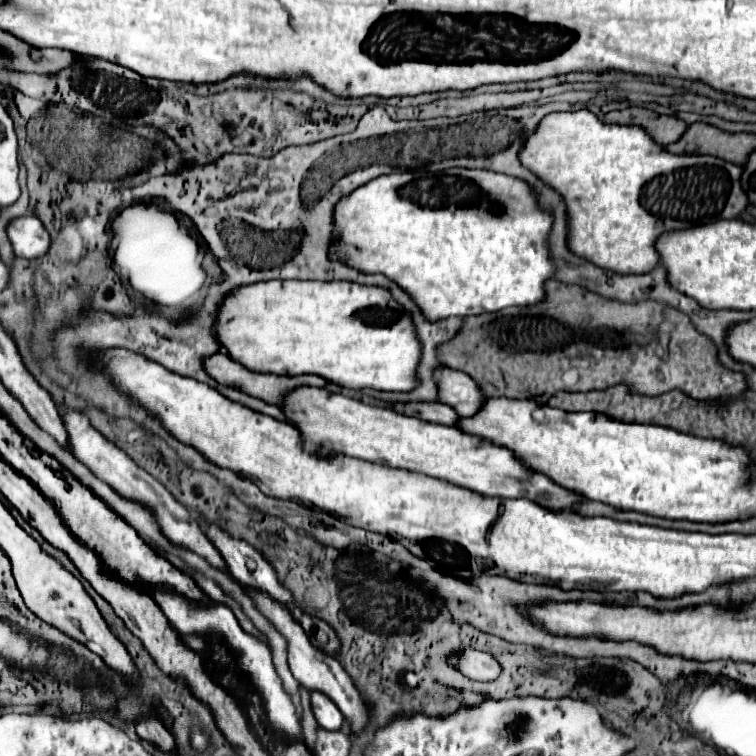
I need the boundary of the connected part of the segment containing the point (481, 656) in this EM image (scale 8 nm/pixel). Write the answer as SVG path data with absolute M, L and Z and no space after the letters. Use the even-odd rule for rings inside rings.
M464 650L456 656L450 658L450 662L462 670L462 674L466 674L472 680L482 680L482 682L492 682L502 674L502 666L500 662L488 654L488 652L478 652L478 650Z

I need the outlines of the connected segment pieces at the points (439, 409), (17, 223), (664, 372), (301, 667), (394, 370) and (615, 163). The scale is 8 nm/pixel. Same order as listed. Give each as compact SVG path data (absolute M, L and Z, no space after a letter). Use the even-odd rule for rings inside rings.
M408 402L408 404L394 404L396 412L408 414L408 416L418 416L422 420L428 422L436 422L436 424L452 424L458 426L460 416L456 414L456 410L452 410L450 406L442 404L442 402Z
M22 216L10 222L8 236L18 258L38 260L48 254L52 236L36 216Z
M550 280L546 290L552 294L536 306L506 308L498 314L480 314L464 320L464 328L454 340L442 344L440 362L452 370L462 370L470 374L490 398L516 398L516 400L536 400L546 404L550 396L558 390L570 392L590 392L606 390L616 384L626 384L628 392L642 396L658 396L670 390L682 390L690 398L710 400L710 398L738 398L748 392L746 376L742 372L718 372L716 370L716 346L710 338L702 336L690 322L690 316L682 314L678 308L660 304L656 300L642 300L636 304L626 304L610 298L602 298L582 286L564 284ZM566 370L578 370L580 378L574 386L564 386L562 374ZM728 374L730 382L722 380Z
M246 588L250 592L250 596L254 598L254 602L258 602L258 608L262 610L262 614L266 614L276 626L278 630L286 636L288 640L288 666L290 666L290 672L294 674L294 678L304 684L308 690L318 690L322 694L326 694L330 700L334 700L334 704L340 708L340 712L344 714L346 722L350 724L352 732L354 734L360 734L368 722L370 722L370 712L364 704L364 700L360 698L352 678L346 674L346 670L342 668L342 664L330 656L326 656L322 650L318 650L316 646L310 644L310 638L306 636L306 632L300 628L298 622L294 622L294 618L286 612L286 608L282 608L278 602L270 600L266 594L258 592L258 590L252 590L252 588Z
M268 280L234 290L224 300L216 322L218 338L230 358L244 362L250 370L262 370L280 376L318 374L346 388L374 388L390 392L410 392L420 386L416 368L422 358L412 314L394 302L390 290L362 286L354 282L312 282L312 280Z
M578 110L578 112L558 112L558 114L548 114L538 130L526 140L522 152L520 152L520 162L532 170L534 174L538 174L542 180L546 180L554 190L558 190L568 204L568 218L570 218L570 250L590 262L594 262L596 266L602 268L610 268L618 274L648 274L650 270L654 270L660 264L660 254L656 250L656 242L662 234L666 232L676 232L676 230L686 230L686 228L694 228L694 226L702 226L702 224L712 224L720 218L738 218L746 206L748 206L748 198L746 192L740 186L740 178L742 178L742 168L726 162L722 158L714 158L714 156L698 156L698 154L686 154L686 156L678 156L678 154L670 154L668 150L664 150L664 146L658 146L656 142L650 142L650 138L646 138L646 134L642 134L642 128L638 126L618 126L618 124L606 124L602 122L596 114L592 114L590 110Z

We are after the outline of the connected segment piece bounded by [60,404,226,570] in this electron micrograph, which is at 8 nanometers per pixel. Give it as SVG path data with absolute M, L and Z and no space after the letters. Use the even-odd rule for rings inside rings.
M62 404L62 422L66 426L66 432L68 432L68 438L70 438L70 450L74 450L74 456L82 462L86 462L86 466L100 478L104 480L106 484L110 484L118 494L122 494L124 498L130 498L130 500L136 500L136 502L142 502L146 504L148 508L154 510L154 514L158 516L158 522L162 526L162 532L174 542L174 544L182 544L190 550L194 550L196 554L208 558L208 562L216 568L222 568L226 570L224 566L224 560L222 556L218 554L218 550L212 546L212 542L206 538L206 534L202 534L202 528L200 524L194 520L194 514L190 514L186 510L186 506L182 506L152 474L148 474L146 470L142 470L124 450L120 450L112 440L108 440L102 432L98 432L92 424L90 424L90 418L76 410L76 408L70 408L66 404Z

